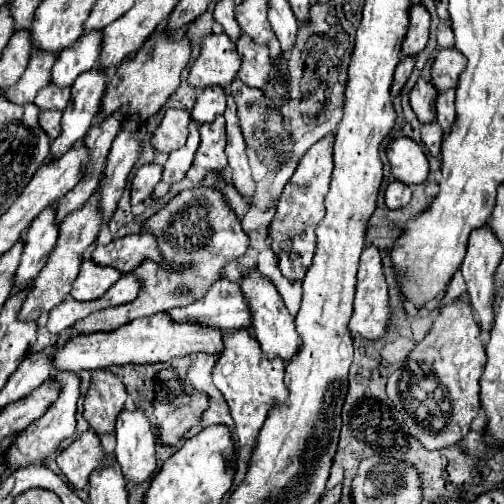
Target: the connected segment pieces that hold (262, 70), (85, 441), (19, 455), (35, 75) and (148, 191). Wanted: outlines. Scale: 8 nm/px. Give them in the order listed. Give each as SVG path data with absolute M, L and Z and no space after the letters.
M240 35L236 41L238 53L242 57L242 67L238 71L238 79L244 81L248 87L264 87L270 79L270 51L266 45L252 43L248 35Z
M86 431L74 443L70 443L66 449L58 453L56 463L76 489L84 489L88 485L88 475L96 467L100 467L100 463L104 461L104 455L106 453L100 445L98 435L92 431Z
M58 371L56 379L60 379L60 385L62 385L62 391L60 391L60 397L56 399L56 403L48 409L48 413L44 413L40 417L40 421L32 423L32 427L26 427L24 431L20 431L20 435L16 437L16 443L6 453L6 463L12 471L26 467L28 463L34 463L34 461L40 463L46 455L56 451L56 447L60 445L62 439L74 435L74 431L76 431L74 415L76 415L76 401L80 397L80 379L76 373L70 373L70 371Z
M32 55L26 71L18 79L16 85L12 85L8 91L4 91L4 99L16 105L32 103L36 93L50 83L50 69L56 55Z
M156 163L142 165L138 171L134 171L134 175L130 179L132 205L138 205L146 197L150 197L160 179L162 179L162 165L156 165Z

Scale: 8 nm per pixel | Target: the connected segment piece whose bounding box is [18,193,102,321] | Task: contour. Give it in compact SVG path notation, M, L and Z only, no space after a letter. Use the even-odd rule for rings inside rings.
M98 193L92 195L92 199L88 199L88 203L76 211L76 215L68 215L68 219L64 219L58 227L58 241L54 245L54 249L48 255L46 265L42 267L42 271L38 273L38 277L32 283L32 289L28 293L28 297L24 299L18 319L20 321L36 321L42 313L48 313L50 309L54 309L58 303L64 301L64 297L70 293L70 287L78 275L80 263L82 263L82 253L86 251L88 245L92 245L98 237L102 219L100 219L100 211L98 211Z

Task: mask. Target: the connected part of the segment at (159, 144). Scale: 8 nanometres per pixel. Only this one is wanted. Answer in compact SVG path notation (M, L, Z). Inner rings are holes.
M168 109L164 113L162 123L154 129L150 145L156 151L176 151L184 147L186 137L188 137L188 123L190 123L190 113L182 109Z

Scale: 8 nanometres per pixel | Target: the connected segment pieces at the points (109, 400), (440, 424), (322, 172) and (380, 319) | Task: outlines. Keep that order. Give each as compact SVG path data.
M96 369L86 391L82 415L96 433L114 431L116 415L124 409L126 397L126 387L116 375L106 369Z
M466 297L440 307L440 315L428 335L410 351L408 359L390 375L388 397L402 413L410 433L434 451L456 445L468 431L480 409L478 379L486 363L480 327Z
M332 133L316 141L302 157L296 173L292 175L290 183L284 187L284 193L276 203L276 215L272 219L272 249L280 257L278 267L288 281L304 279L308 267L312 265L312 255L316 247L314 229L316 223L320 223L320 219L324 217L324 195L328 193L332 179L332 147Z
M374 245L366 247L360 257L360 271L358 271L358 285L356 285L356 299L354 299L354 313L350 319L350 331L360 333L366 339L380 339L386 333L386 323L390 319L390 307L388 307L388 289L386 279L382 271L380 253Z

